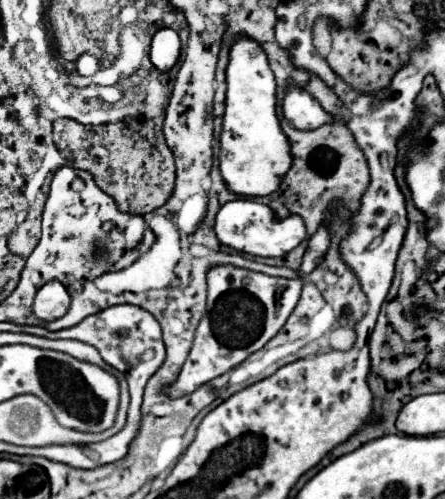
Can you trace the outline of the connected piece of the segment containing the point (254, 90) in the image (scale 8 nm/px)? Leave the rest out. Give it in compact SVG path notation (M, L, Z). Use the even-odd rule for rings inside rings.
M253 38L233 42L227 64L227 110L220 138L219 169L227 188L241 196L267 196L289 170L289 142L275 116L275 76Z

